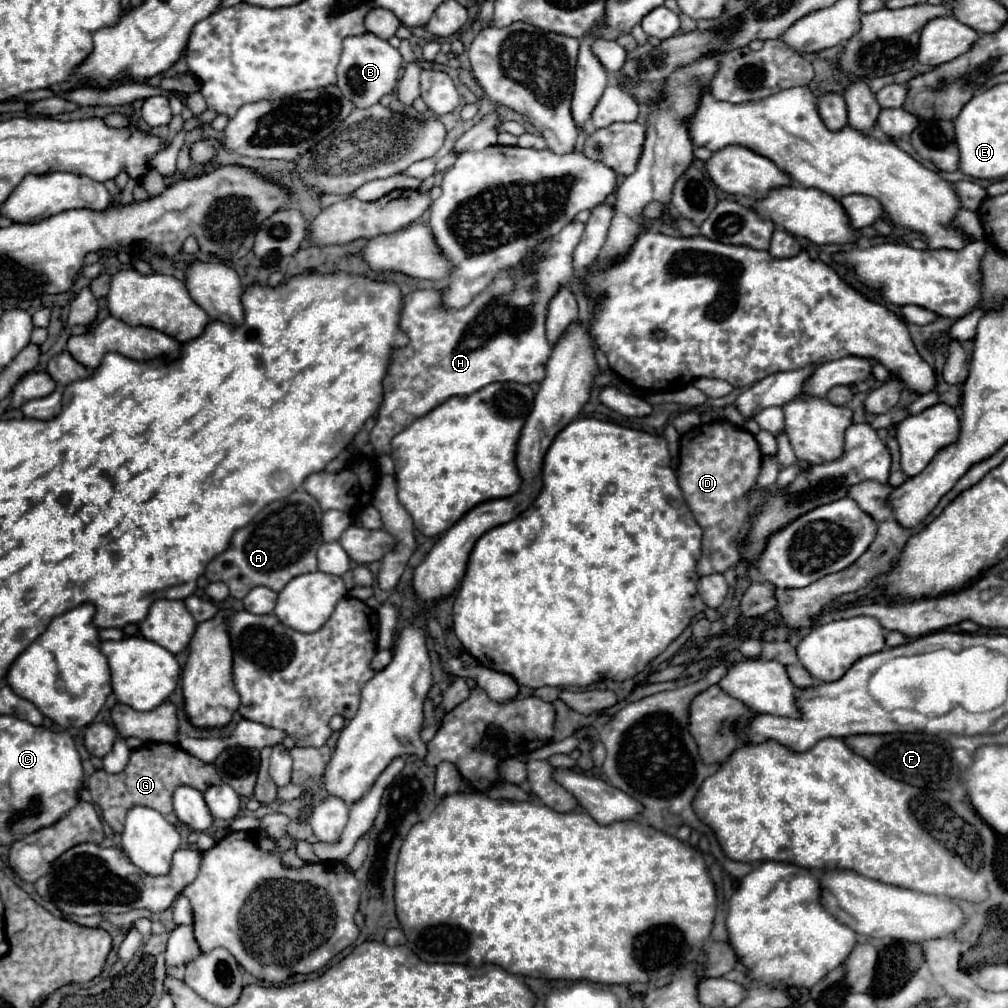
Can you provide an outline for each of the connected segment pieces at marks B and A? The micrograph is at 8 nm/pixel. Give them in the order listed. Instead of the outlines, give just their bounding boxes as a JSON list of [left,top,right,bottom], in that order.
[[337,32,401,108],[205,490,323,598]]

